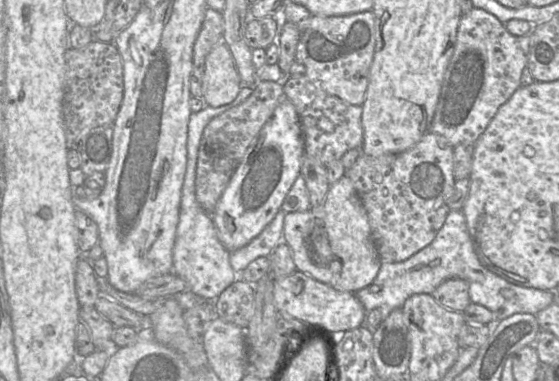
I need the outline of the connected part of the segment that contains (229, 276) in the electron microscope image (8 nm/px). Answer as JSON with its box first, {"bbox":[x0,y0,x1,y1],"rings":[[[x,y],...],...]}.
{"bbox":[172,86,253,301],"rings":[[[242,86],[237,97],[231,103],[220,107],[207,106],[199,112],[192,112],[188,123],[187,166],[182,187],[179,222],[173,248],[172,272],[180,276],[186,282],[188,290],[206,301],[215,301],[229,285],[237,280],[238,274],[233,270],[230,264],[230,252],[225,249],[217,237],[212,214],[207,213],[196,200],[195,178],[198,149],[206,125],[214,117],[241,104],[253,93],[253,90],[253,87]]]}

